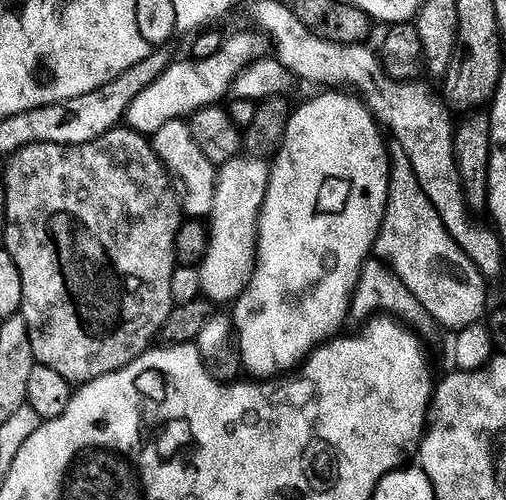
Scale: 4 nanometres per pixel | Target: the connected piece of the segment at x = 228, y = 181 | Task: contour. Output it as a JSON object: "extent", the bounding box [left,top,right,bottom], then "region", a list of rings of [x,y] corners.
{"extent":[197,153,269,304],"region":[[[248,153],[217,167],[215,201],[207,216],[208,243],[197,267],[201,295],[214,304],[236,299],[251,277],[257,249],[257,218],[269,184],[269,169],[264,158]]]}

